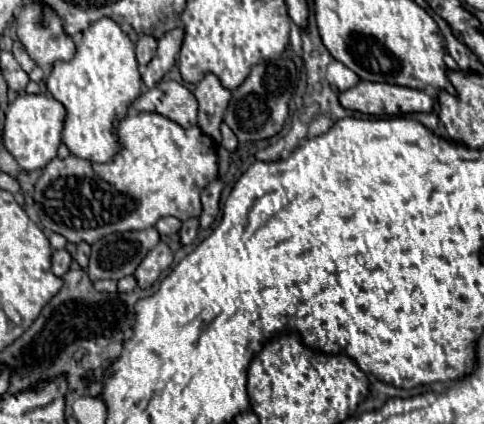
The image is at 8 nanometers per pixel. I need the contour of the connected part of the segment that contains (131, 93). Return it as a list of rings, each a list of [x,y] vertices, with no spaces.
[[[100,19],[92,23],[82,37],[82,43],[72,61],[58,61],[46,87],[54,99],[58,99],[68,115],[64,121],[62,141],[72,155],[92,161],[108,163],[122,149],[116,133],[116,125],[126,117],[130,103],[142,91],[142,79],[134,57],[134,43],[126,33],[112,21]]]

